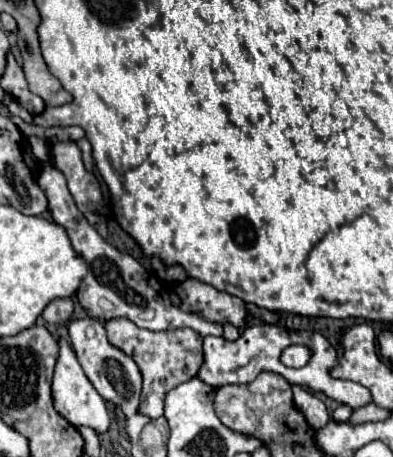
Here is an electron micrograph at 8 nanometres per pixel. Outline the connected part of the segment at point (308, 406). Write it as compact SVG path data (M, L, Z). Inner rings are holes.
M293 386L293 404L305 416L307 424L313 430L323 428L329 422L329 414L325 410L325 404L319 398L315 398L313 394L309 394L307 390L303 390L301 386Z

